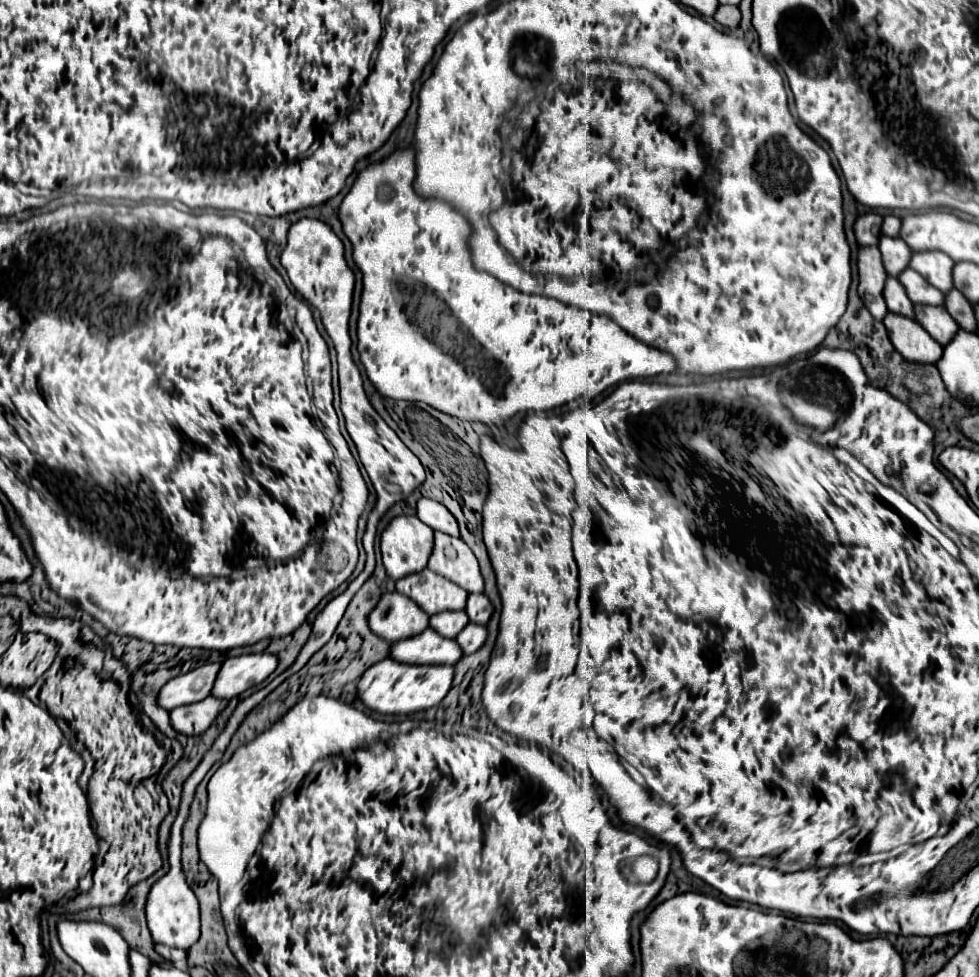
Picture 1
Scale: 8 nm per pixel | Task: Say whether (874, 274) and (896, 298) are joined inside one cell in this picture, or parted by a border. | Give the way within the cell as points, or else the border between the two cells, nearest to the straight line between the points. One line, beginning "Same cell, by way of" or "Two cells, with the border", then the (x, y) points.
Two cells, with the border (888, 276), (888, 278), (885, 280), (885, 287), (883, 292), (888, 313)

